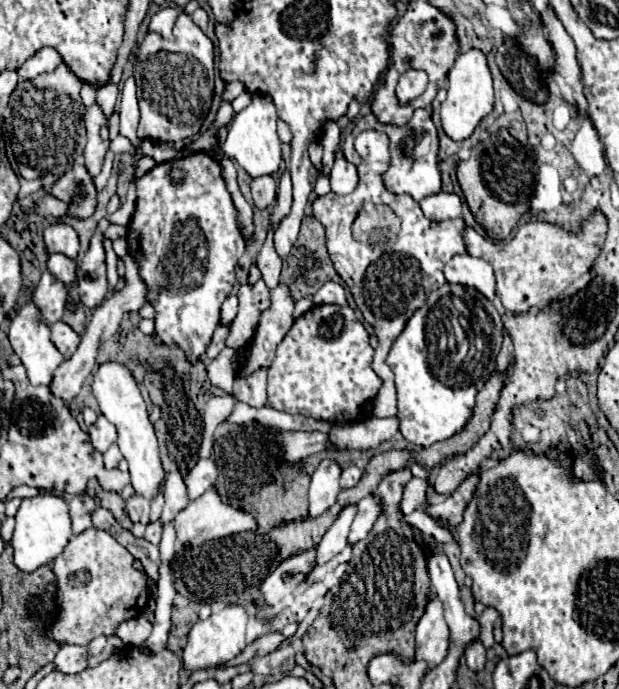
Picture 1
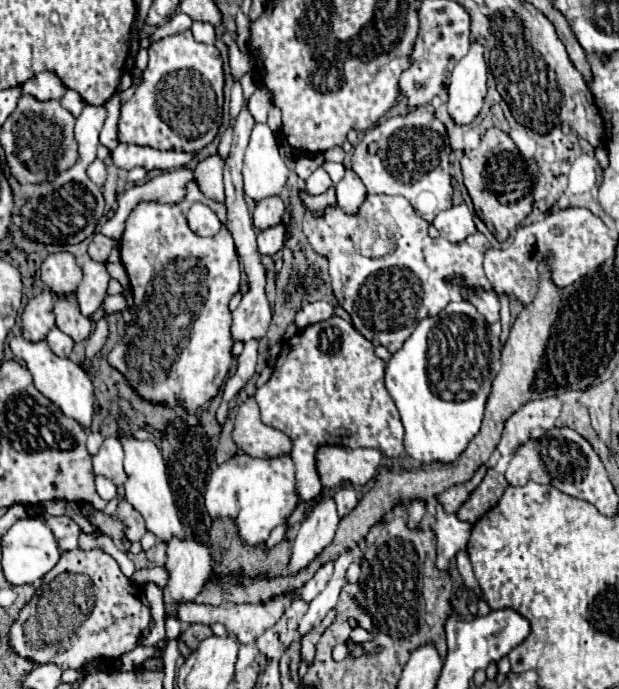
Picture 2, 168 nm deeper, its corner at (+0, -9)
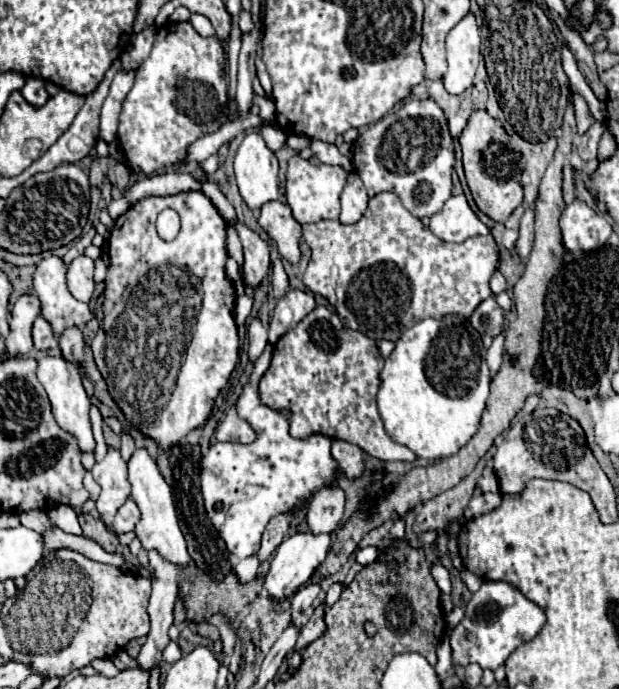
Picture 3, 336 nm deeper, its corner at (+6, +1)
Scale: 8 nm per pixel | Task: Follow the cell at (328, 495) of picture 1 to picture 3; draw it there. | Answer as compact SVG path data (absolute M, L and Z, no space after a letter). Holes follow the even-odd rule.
M306 531L306 533L292 533L292 535L288 535L280 543L280 547L276 549L276 555L272 559L270 571L264 577L264 587L268 589L270 597L274 597L274 599L288 597L294 591L298 591L304 583L308 583L308 579L312 577L314 569L324 561L328 549L330 549L330 535L328 533L316 535L316 533Z

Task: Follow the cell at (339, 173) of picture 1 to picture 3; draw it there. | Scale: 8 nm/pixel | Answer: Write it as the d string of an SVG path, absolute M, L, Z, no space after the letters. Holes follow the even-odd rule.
M348 173L346 187L340 195L340 203L342 203L342 213L340 213L342 223L356 223L366 211L368 195L356 173Z

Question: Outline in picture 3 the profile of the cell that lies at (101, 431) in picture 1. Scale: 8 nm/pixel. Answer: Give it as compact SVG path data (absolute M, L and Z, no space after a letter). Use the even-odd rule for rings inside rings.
M108 447L108 453L98 461L92 471L94 479L102 487L102 493L96 501L96 507L102 517L112 517L120 505L130 497L130 483L126 479L126 461L122 459L116 447Z

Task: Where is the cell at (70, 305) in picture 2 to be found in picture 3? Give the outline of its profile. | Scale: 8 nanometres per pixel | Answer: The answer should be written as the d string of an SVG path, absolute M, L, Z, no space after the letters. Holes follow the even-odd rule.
M74 325L74 327L66 327L60 335L60 349L62 349L62 357L66 357L66 361L78 365L84 359L84 335L82 335L82 327Z

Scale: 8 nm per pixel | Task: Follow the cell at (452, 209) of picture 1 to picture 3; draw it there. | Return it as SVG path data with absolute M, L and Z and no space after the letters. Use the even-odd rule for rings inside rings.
M464 195L450 197L444 207L432 215L430 229L448 243L462 243L468 237L488 233L488 227L476 217Z

